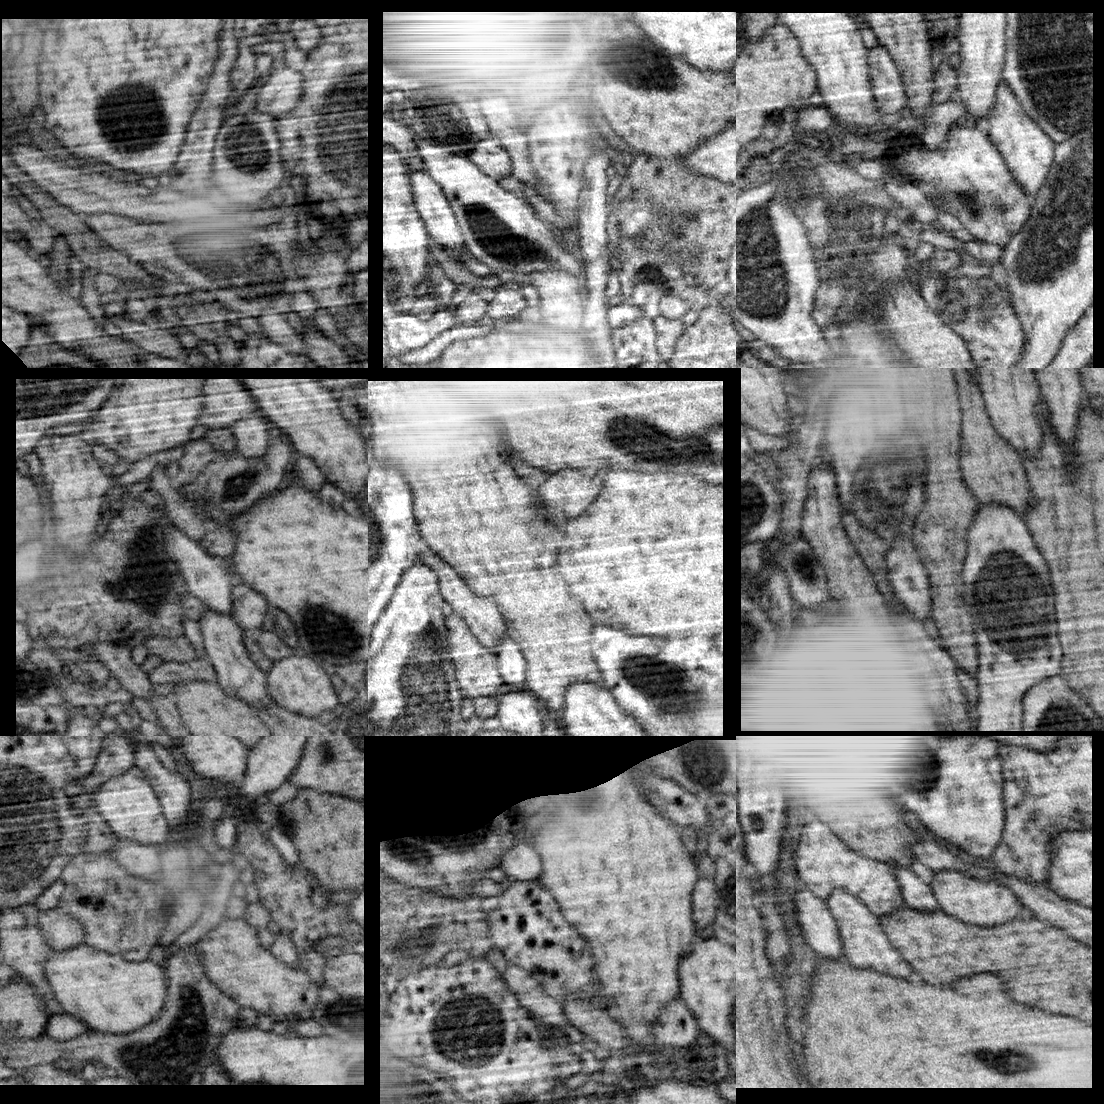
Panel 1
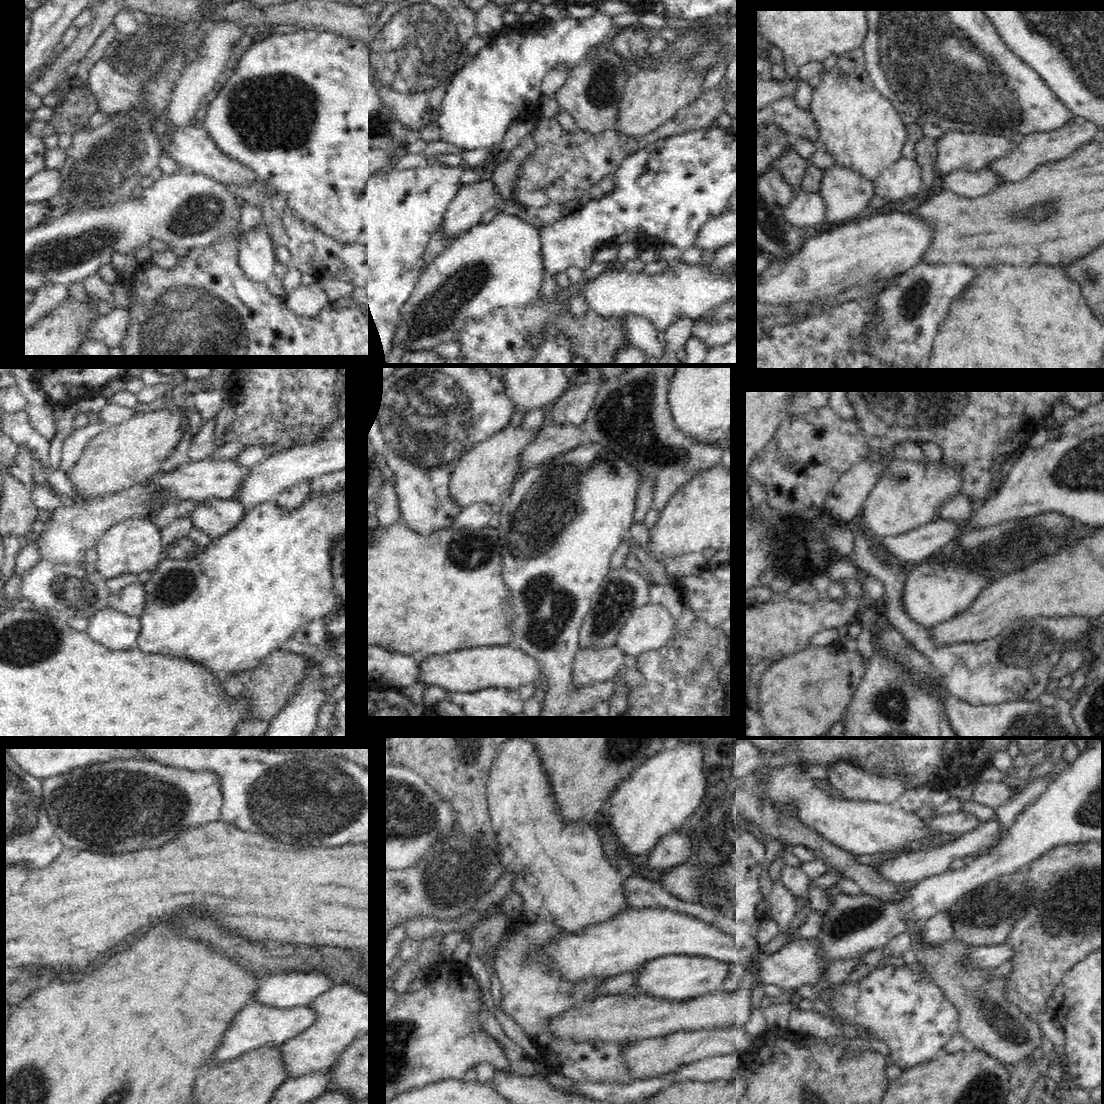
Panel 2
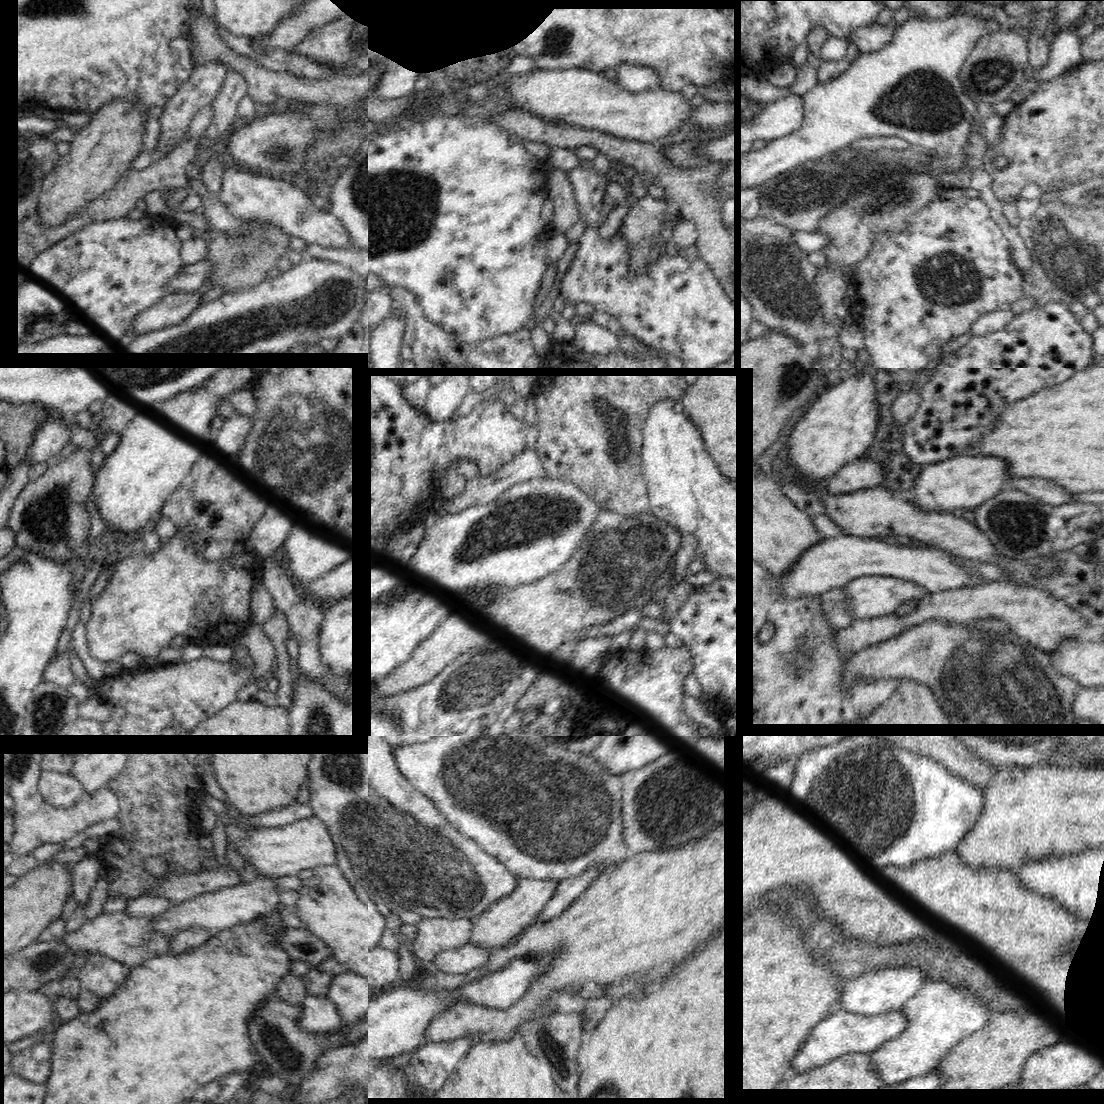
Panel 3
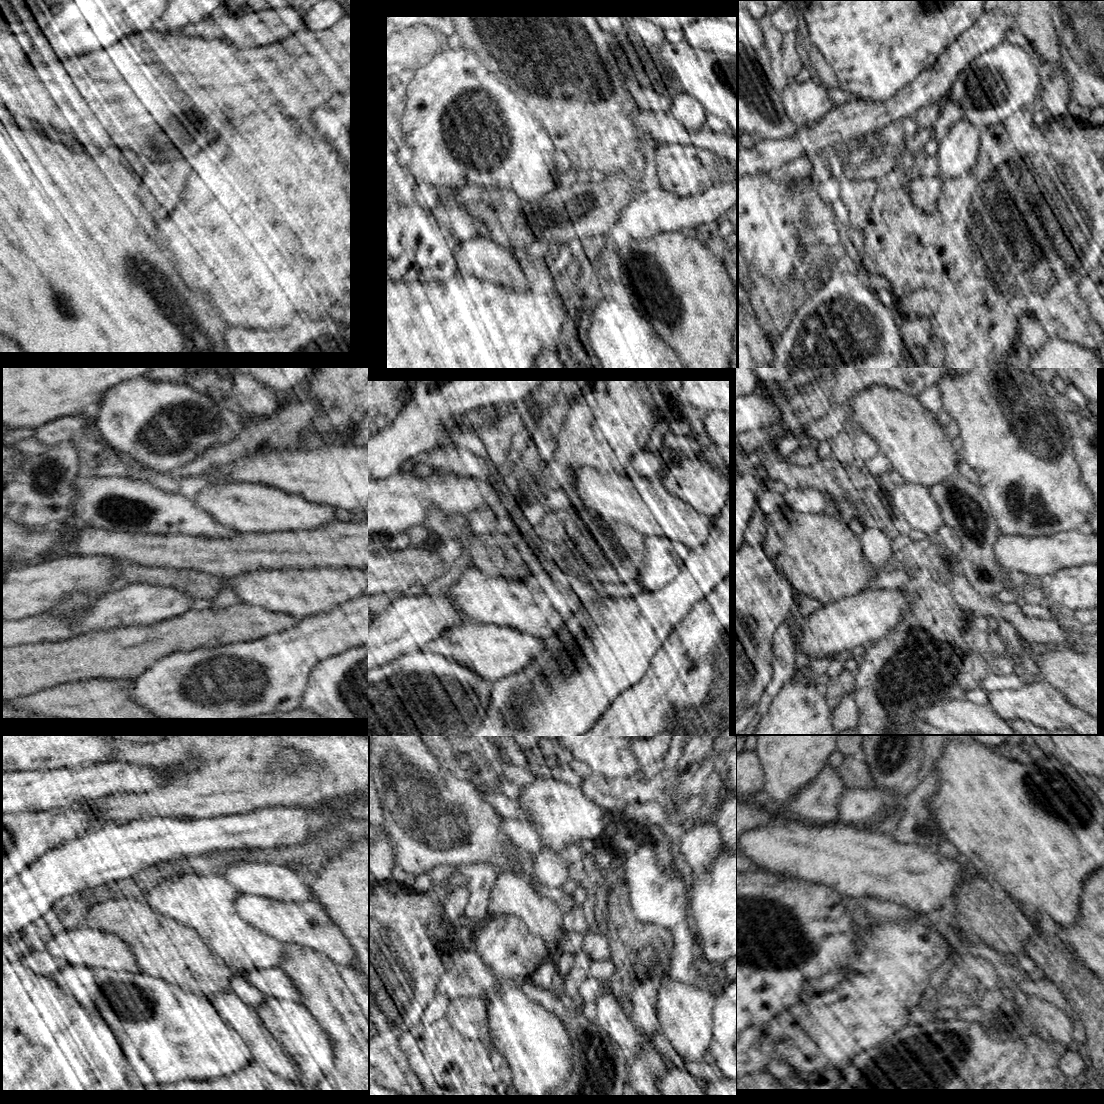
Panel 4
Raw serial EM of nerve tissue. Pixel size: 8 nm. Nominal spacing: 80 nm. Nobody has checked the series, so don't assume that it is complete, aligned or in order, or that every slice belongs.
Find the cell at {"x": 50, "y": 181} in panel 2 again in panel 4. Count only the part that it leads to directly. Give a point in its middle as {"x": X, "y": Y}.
{"x": 522, "y": 834}

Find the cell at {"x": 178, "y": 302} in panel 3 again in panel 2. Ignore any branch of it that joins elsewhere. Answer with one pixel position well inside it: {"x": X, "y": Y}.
{"x": 719, "y": 232}

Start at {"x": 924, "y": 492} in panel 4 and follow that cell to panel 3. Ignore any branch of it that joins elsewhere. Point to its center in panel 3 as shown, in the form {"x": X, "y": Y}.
{"x": 103, "y": 758}

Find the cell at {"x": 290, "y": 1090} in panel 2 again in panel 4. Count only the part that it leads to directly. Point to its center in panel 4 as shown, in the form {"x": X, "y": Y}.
{"x": 273, "y": 983}

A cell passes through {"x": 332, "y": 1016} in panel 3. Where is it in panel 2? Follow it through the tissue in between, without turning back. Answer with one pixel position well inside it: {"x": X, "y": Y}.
{"x": 808, "y": 209}

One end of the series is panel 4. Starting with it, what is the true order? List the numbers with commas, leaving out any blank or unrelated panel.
4, 1, 2, 3

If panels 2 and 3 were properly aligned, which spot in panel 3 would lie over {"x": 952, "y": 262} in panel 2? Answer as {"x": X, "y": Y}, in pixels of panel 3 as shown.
{"x": 438, "y": 1043}

